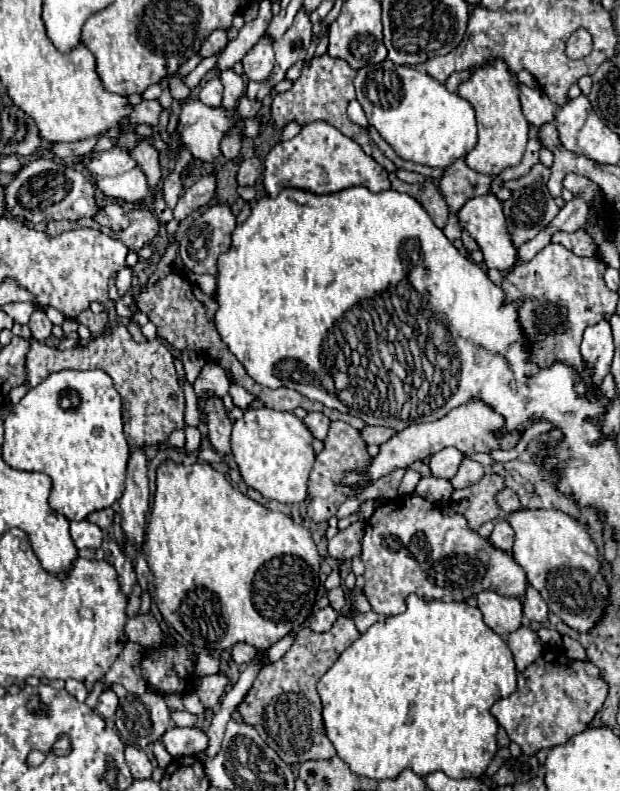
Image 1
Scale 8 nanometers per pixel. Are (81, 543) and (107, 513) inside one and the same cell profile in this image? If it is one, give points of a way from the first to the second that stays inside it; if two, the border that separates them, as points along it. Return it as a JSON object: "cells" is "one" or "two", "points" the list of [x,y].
{"cells":"two","points":[[87,519],[90,522],[97,524],[105,533]]}

